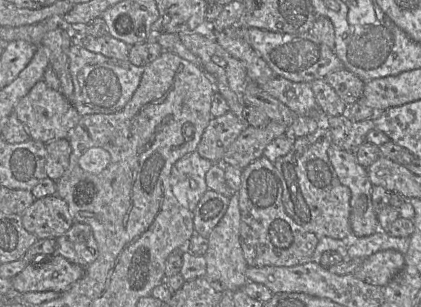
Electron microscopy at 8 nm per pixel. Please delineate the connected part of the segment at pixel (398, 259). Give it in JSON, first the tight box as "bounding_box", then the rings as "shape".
{"bounding_box":[352,250,405,287],"shape":[[[384,250],[377,252],[366,259],[352,274],[362,281],[385,287],[405,267],[405,255],[396,250]]]}

